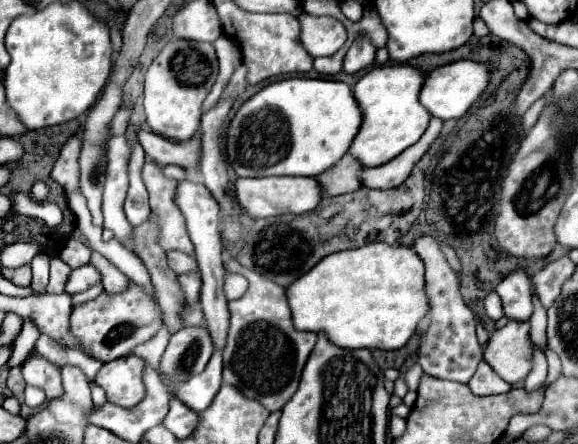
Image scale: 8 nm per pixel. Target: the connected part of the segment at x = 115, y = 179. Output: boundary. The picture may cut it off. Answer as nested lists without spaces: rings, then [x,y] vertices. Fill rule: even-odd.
[[[126,135],[111,137],[104,143],[106,153],[106,178],[102,199],[104,227],[114,231],[114,237],[132,251],[132,225],[128,225],[126,215],[122,211],[122,203],[128,191],[128,159],[130,159],[130,143]]]

